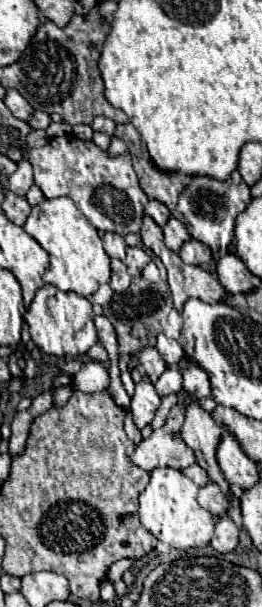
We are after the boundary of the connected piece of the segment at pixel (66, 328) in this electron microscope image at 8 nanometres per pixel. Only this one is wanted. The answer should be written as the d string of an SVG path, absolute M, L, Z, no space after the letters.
M44 285L36 291L36 297L26 313L26 323L30 325L30 337L32 341L48 355L56 357L78 357L84 355L96 341L96 329L92 321L92 303L86 297L80 297L76 293L64 293L56 289L54 285Z

